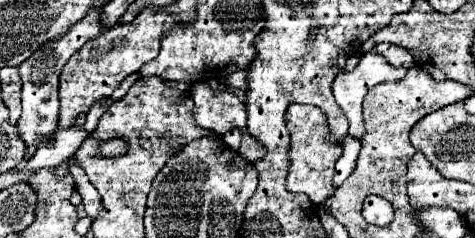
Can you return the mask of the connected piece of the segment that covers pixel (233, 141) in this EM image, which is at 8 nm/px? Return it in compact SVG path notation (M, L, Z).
M230 129L228 133L224 133L224 135L222 135L222 139L224 139L224 143L226 143L232 151L236 151L236 149L240 147L242 133L240 133L240 129Z

